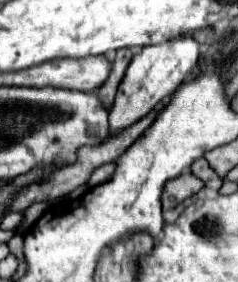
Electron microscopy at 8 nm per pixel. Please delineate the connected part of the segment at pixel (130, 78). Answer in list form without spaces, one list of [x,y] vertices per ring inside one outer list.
[[[180,35],[160,45],[142,47],[140,53],[132,57],[124,79],[118,85],[118,93],[110,111],[110,127],[116,127],[116,131],[120,131],[146,117],[164,97],[168,97],[176,89],[176,83],[180,83],[180,79],[186,79],[186,75],[196,69],[196,63],[200,61],[200,47],[202,45],[192,35]]]

